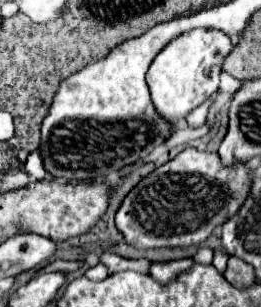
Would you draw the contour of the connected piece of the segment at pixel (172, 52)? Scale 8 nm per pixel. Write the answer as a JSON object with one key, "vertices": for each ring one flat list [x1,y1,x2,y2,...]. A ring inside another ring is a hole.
{"vertices":[[195,28,171,40,153,60,147,72,147,86,151,90,157,114,171,126,177,126,191,110,209,100,219,88,219,74,225,58,233,50,233,42,221,30]]}

